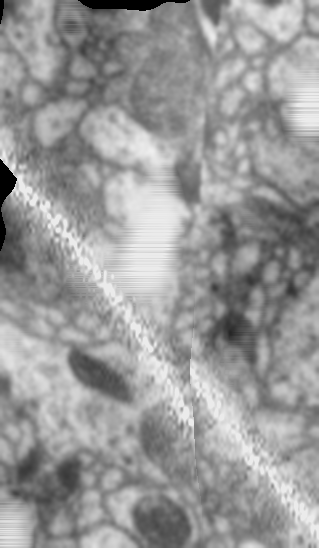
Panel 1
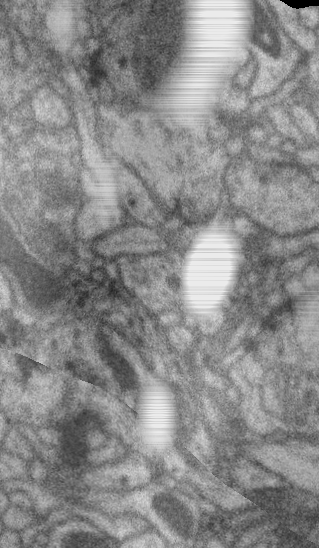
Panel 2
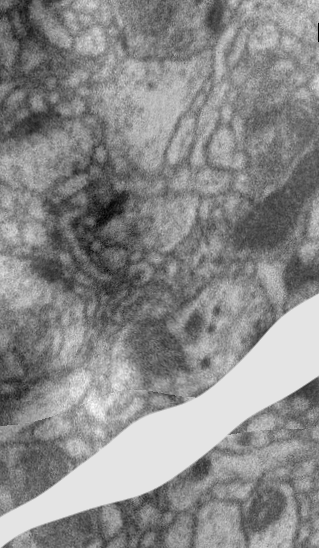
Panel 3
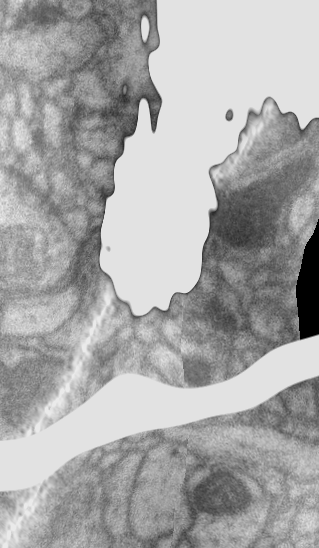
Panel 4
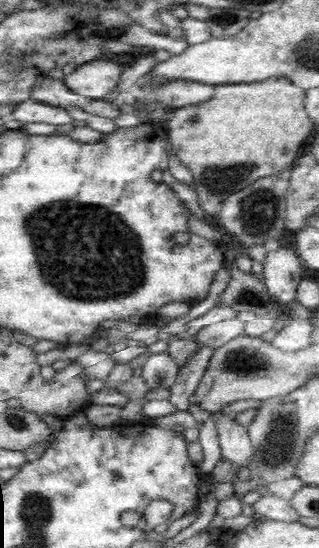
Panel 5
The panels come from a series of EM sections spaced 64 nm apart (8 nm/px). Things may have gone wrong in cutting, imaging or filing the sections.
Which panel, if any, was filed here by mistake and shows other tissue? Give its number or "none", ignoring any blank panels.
5

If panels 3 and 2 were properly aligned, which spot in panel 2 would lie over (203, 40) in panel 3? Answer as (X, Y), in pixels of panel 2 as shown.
(111, 98)

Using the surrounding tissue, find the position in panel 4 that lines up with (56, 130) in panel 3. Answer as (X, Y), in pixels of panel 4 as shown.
(62, 26)

